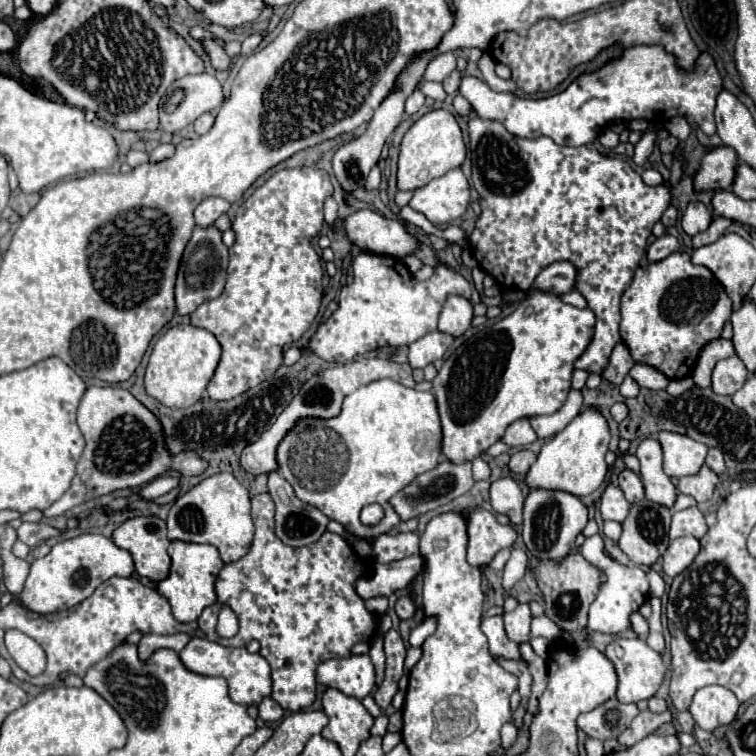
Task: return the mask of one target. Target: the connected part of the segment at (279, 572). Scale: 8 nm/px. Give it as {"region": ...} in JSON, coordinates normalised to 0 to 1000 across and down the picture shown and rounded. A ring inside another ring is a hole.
{"region":[[[344,652],[333,660],[333,689],[339,694],[339,705],[331,729],[320,739],[294,750],[286,766],[288,795],[267,808],[267,813],[262,816],[262,827],[278,848],[291,853],[325,856],[333,845],[344,848],[344,866],[360,882],[360,925],[368,927],[376,940],[389,943],[407,938],[418,927],[415,888],[423,874],[439,869],[460,869],[463,858],[471,851],[476,848],[489,851],[495,845],[500,832],[500,819],[492,808],[484,806],[481,792],[468,779],[474,766],[492,761],[492,739],[476,739],[455,710],[437,702],[431,702],[418,718],[405,724],[389,726],[376,721],[362,708],[362,665],[354,652]],[[294,800],[307,803],[307,808],[317,819],[317,835],[312,843],[294,845],[286,837],[286,819]]]}

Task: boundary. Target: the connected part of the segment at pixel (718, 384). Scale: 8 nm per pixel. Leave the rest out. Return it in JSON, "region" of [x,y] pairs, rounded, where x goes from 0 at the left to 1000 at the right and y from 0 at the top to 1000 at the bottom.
{"region":[[[971,470],[966,475],[950,478],[942,491],[942,517],[950,522],[971,522],[989,501],[984,480]]]}

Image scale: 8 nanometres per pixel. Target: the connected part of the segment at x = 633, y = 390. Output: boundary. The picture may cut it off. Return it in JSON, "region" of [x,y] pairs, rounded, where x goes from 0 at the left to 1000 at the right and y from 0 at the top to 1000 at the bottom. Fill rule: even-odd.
{"region":[[[828,496],[825,504],[823,504],[823,509],[820,509],[820,520],[823,520],[825,525],[839,525],[839,522],[844,522],[844,517],[847,517],[844,507],[841,507],[833,496]]]}

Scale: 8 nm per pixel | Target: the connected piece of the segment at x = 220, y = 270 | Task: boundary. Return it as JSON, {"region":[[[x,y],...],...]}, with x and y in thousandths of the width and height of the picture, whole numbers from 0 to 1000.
{"region":[[[259,300],[254,316],[243,329],[243,340],[235,356],[233,369],[233,414],[251,417],[262,403],[286,396],[299,374],[299,353],[302,353],[302,327],[294,321],[294,308],[286,300]]]}

